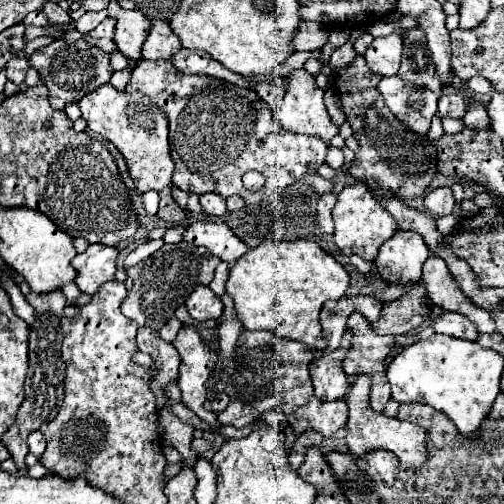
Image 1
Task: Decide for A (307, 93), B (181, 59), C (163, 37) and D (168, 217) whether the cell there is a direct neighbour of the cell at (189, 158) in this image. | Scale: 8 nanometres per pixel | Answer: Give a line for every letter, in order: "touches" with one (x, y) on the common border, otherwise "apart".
A: touches (296, 132)
B: touches (211, 76)
C: touches (157, 59)
D: touches (168, 128)

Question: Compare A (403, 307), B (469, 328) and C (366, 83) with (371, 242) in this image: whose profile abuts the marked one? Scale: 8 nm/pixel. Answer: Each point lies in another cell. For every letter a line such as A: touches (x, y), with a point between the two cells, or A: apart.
A: apart
B: apart
C: touches (367, 186)

